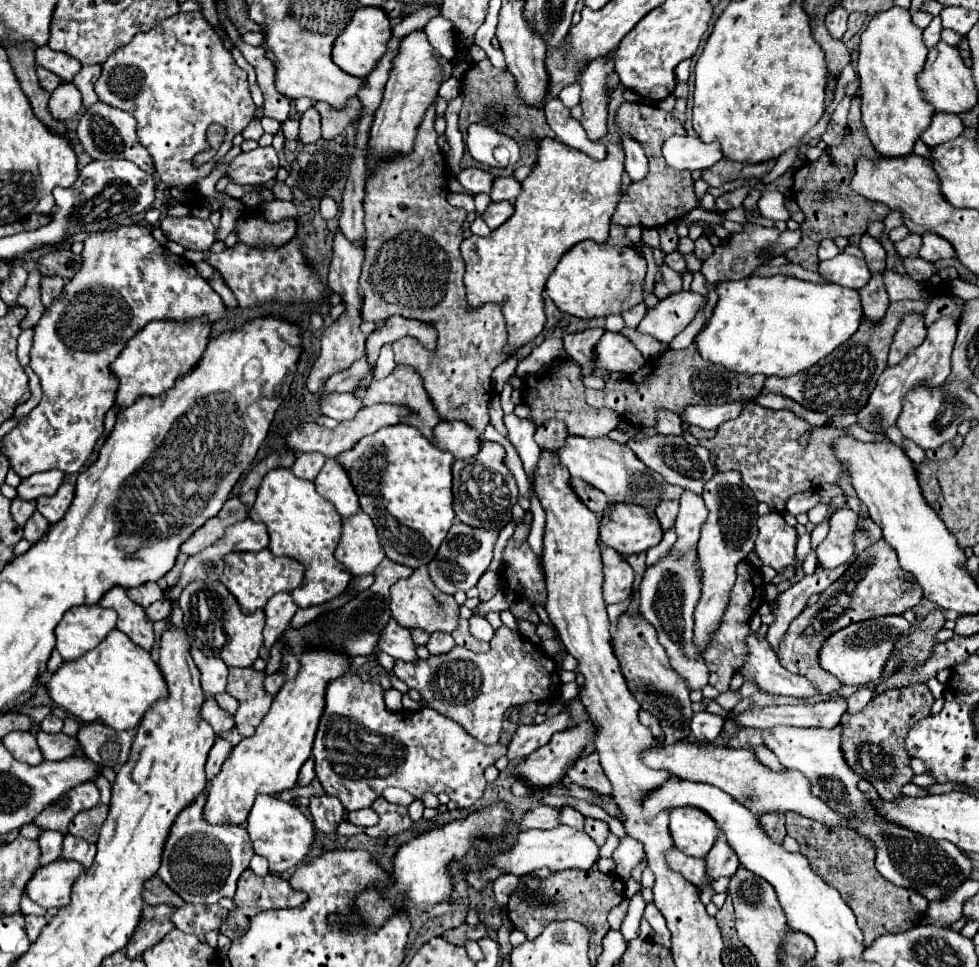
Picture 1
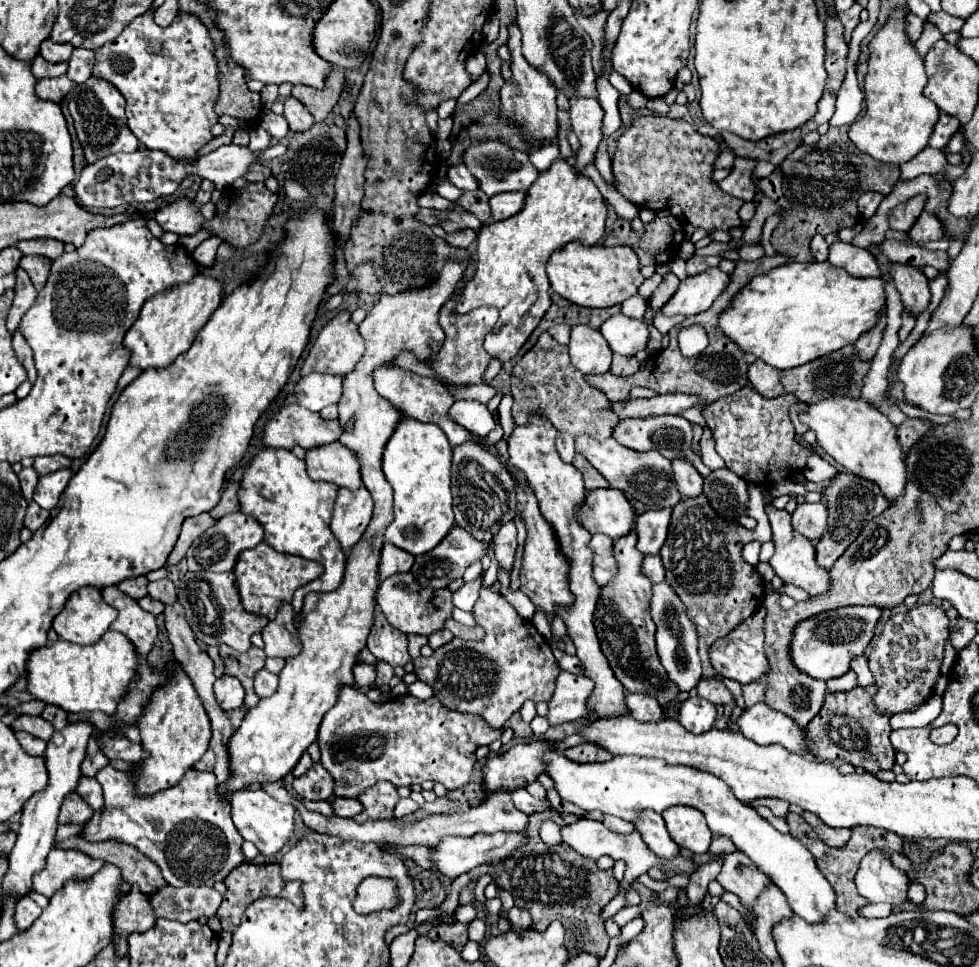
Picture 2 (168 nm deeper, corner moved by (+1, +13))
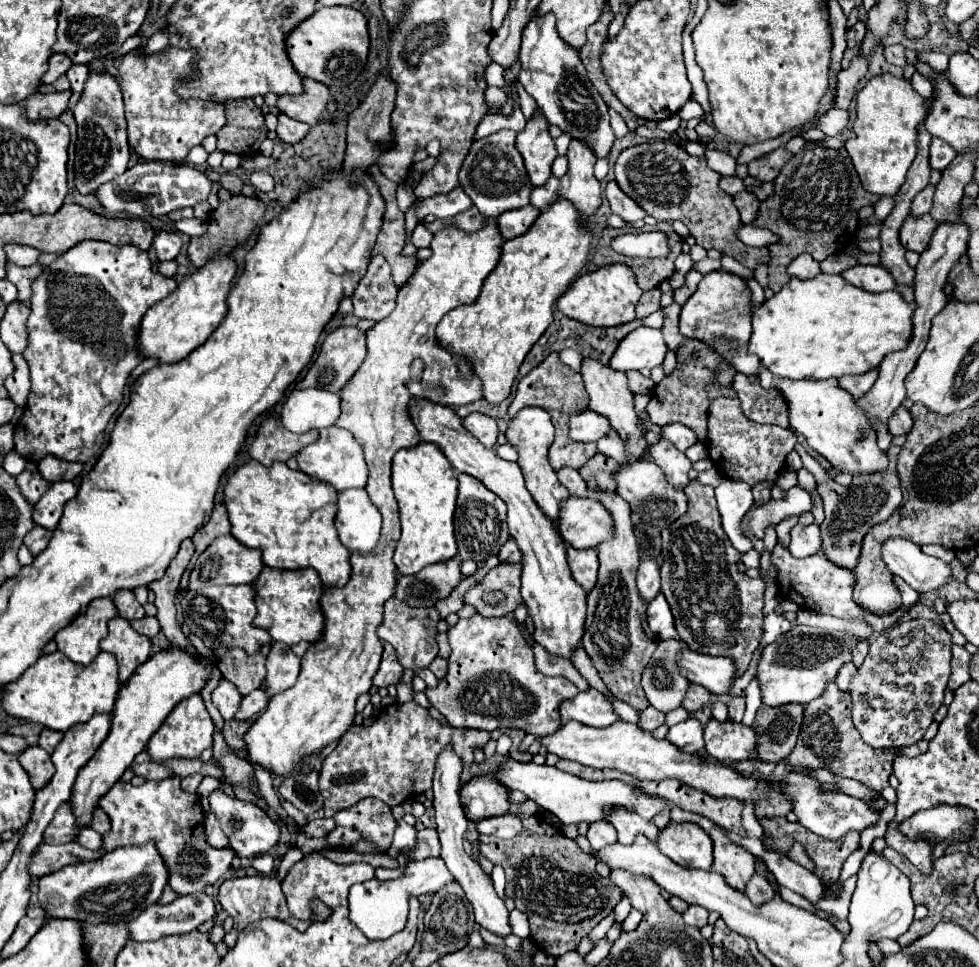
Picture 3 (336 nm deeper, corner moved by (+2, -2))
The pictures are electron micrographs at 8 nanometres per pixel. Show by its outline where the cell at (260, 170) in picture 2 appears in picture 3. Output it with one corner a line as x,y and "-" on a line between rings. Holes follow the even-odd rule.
205,168
205,176
209,176
209,180
221,184
225,190
229,190
231,194
239,194
241,192
241,186
243,182
235,176
235,174
229,174
229,172
215,172
211,168

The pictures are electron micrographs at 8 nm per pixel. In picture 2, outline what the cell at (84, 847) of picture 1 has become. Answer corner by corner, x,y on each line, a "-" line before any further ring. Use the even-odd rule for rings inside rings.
110,765
102,767
96,773
96,779
100,781
104,789
104,807
94,813
94,817
84,825
80,837
96,843
96,841
108,841
116,839
122,843
130,843
136,849
140,849
148,859
152,859
160,869
168,885
182,887
182,885
212,885
216,881
224,881
232,869
236,869
240,863
244,863
242,853
242,835
238,833
236,825
230,817
230,801
216,791
216,777
214,773
202,773
196,769
188,769
182,781
166,791
160,791
152,797
140,797
134,793
132,779
126,771
118,771

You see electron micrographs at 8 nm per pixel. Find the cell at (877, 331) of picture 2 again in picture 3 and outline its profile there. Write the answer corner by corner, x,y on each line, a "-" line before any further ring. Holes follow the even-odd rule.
871,370
867,374
861,374
861,376
841,376
839,378
839,384
841,388
845,388
855,400
859,400
865,392
871,390
871,386
875,384
877,380
877,370

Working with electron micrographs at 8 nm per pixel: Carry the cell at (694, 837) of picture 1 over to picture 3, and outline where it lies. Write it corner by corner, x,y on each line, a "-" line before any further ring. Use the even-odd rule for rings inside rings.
693,822
667,824
659,834
659,850
683,868
711,870
713,866
711,838

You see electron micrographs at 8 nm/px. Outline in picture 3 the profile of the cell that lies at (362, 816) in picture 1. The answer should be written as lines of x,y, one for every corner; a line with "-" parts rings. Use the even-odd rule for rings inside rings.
331,818
311,820
311,822
307,822
305,826
301,826
303,834
305,834
305,836
313,836
313,838
317,838
317,836
327,836
333,828
335,828
335,822
333,822

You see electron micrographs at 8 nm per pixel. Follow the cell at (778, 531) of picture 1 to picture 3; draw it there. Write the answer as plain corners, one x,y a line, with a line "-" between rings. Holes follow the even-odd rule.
777,544
773,554
771,554
771,560
779,568
779,590
781,590
781,596
783,598
791,598
801,608
815,610
815,612
821,612
821,614
831,614
831,616
837,616
837,618
859,616
859,618
865,618
877,632
883,632
885,628
893,626
907,612
905,606
897,608
891,614
881,614
881,616
873,614
869,610
863,610
853,600
853,588
855,588
853,570
845,570
845,568
841,568
837,564
831,564
831,560
827,560
827,556
823,552
817,552
817,554
809,556
809,558
799,560
799,558
793,558
787,552
787,548

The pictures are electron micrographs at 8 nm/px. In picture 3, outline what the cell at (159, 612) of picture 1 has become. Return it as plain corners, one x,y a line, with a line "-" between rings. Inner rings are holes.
145,616
145,618
141,618
141,620
133,620
133,622
131,622
131,628
133,628
135,632
147,636
147,638
153,638
153,636
161,630
159,624
157,624
157,620
151,618
151,616

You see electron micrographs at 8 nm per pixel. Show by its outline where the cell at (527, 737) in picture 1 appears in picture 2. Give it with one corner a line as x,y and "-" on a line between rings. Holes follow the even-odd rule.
562,669
556,681
554,697
548,701
550,703
550,713
548,713
550,725
576,721
588,715
586,701
592,689
594,689
594,683
588,677
574,675

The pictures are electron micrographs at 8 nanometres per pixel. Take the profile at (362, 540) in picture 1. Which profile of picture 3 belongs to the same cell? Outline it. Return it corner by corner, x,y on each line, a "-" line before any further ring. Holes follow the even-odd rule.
349,488
337,494
335,528
347,550
373,552
381,532
381,512
363,488

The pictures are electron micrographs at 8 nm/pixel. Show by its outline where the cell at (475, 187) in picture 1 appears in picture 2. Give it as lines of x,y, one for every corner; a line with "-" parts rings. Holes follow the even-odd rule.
462,163
454,165
454,167
448,171
448,179
450,179
450,183
454,183
456,187
460,187
460,189
464,189
464,191
474,191
474,189
478,189
478,181
474,181
472,173
470,173
470,171
466,169
466,165
462,165

